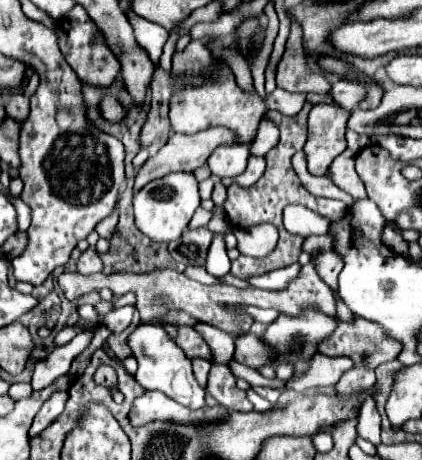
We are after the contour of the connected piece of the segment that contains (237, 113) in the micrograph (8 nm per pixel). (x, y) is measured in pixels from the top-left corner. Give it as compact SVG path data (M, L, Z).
M222 65L220 71L212 73L208 77L206 83L202 83L200 87L184 87L182 91L174 93L170 97L170 125L176 133L198 133L202 129L208 127L226 127L230 131L236 133L236 143L238 145L250 145L256 139L256 131L258 131L258 123L260 117L264 115L264 111L268 109L278 109L284 115L296 115L302 107L304 107L306 95L298 95L298 93L288 93L282 89L276 89L272 95L268 95L268 99L262 99L256 91L242 91L236 85L236 79L232 75L232 71L228 69L228 65Z

